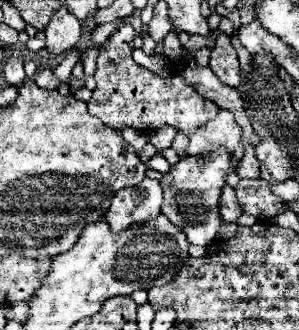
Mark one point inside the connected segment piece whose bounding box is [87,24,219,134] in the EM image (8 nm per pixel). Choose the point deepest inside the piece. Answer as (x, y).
(126, 95)

